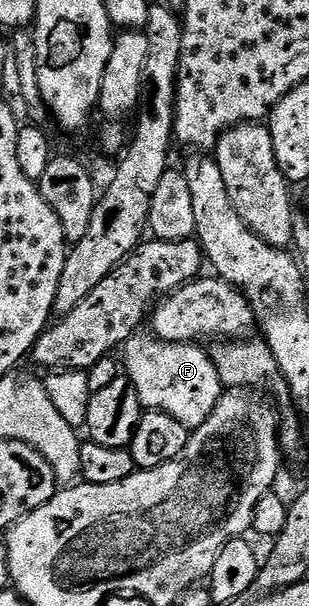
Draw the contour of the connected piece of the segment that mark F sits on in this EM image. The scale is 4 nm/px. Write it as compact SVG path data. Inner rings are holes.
M138 333L125 342L121 353L125 355L121 359L125 375L135 387L142 408L169 414L190 431L207 421L223 396L218 369L208 352L198 344L171 344L152 335Z

